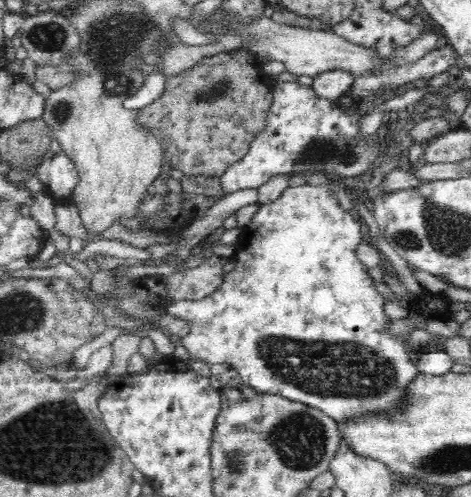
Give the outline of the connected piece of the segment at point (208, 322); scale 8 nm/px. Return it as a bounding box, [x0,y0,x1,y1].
[166,183,419,424]

